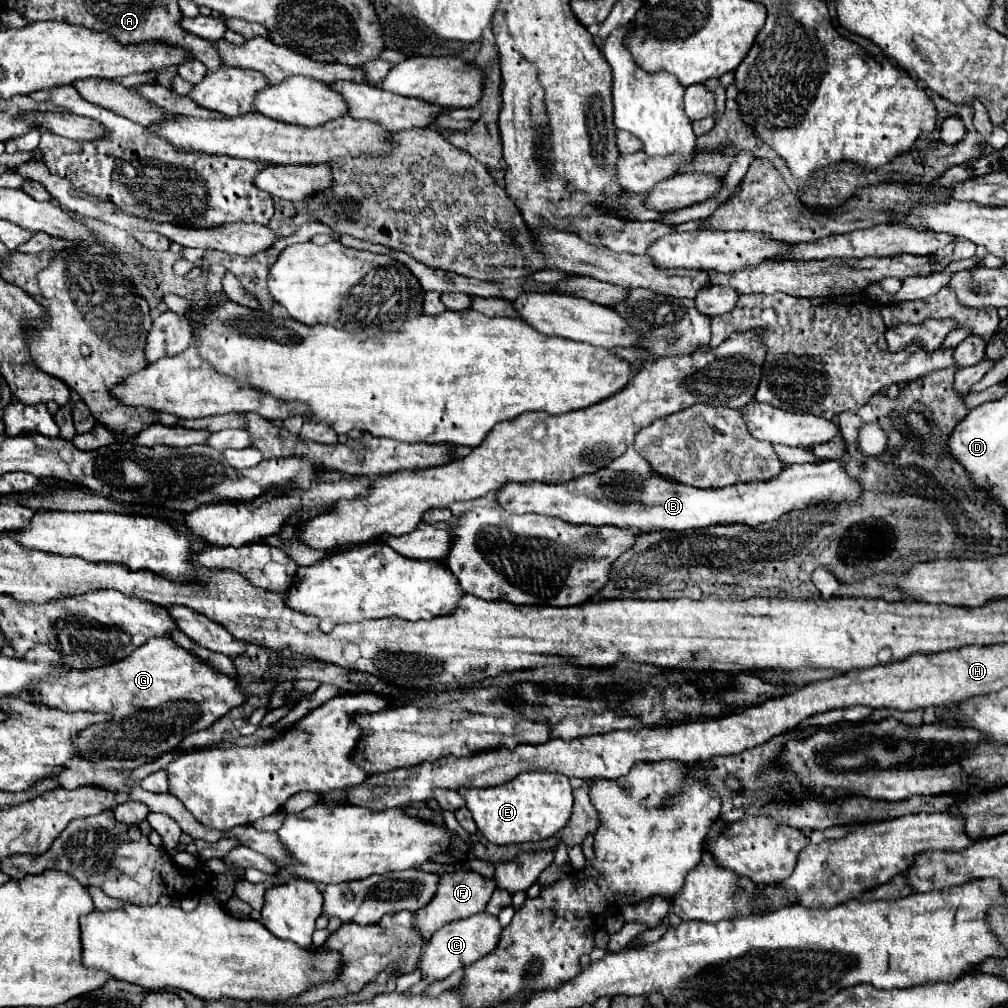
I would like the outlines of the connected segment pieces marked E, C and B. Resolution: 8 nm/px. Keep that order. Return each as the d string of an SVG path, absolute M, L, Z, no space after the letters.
M531 771L531 773L521 773L513 781L497 787L463 787L459 793L467 801L467 809L473 813L473 819L483 833L483 837L495 845L507 845L507 843L525 843L521 839L529 841L543 841L553 835L557 835L563 827L567 827L571 813L573 813L573 789L569 785L569 779L561 773L547 773L547 771Z
M477 913L477 915L467 917L467 919L447 923L445 927L441 927L439 931L435 931L433 937L429 939L429 943L427 943L427 947L423 951L423 957L421 957L423 979L421 979L421 983L417 983L415 987L411 987L409 991L411 993L423 993L423 989L427 989L429 985L445 979L455 969L467 967L467 965L475 963L477 959L489 955L497 947L499 935L501 935L501 927L499 927L497 917L485 915L485 913Z
M629 447L607 467L571 479L569 483L511 483L497 493L503 509L511 513L539 513L559 517L577 525L613 525L621 529L649 531L687 531L705 529L727 523L771 523L793 509L807 509L819 503L857 501L863 495L859 479L851 477L839 461L821 461L805 465L789 465L777 479L769 483L737 483L721 489L697 489L675 483L663 475L655 475L651 465Z

